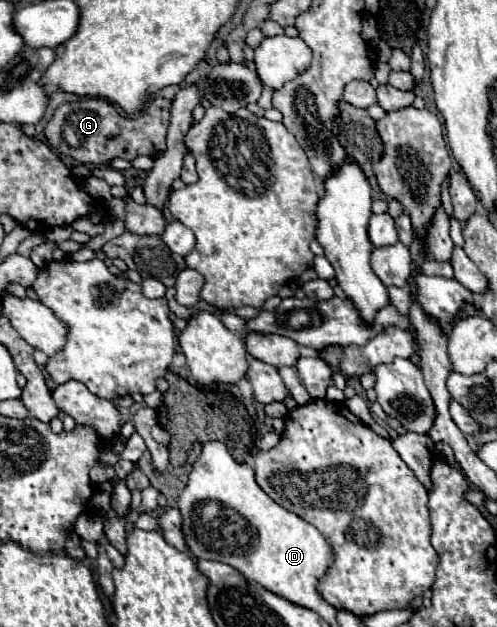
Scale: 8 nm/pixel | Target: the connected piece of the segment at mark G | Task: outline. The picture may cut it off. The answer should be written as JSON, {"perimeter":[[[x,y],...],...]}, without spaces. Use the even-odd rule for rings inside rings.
{"perimeter":[[[81,98],[79,102],[71,102],[71,104],[61,104],[53,118],[47,122],[43,134],[49,142],[49,146],[57,152],[57,154],[63,154],[63,156],[69,156],[71,160],[75,162],[81,162],[81,164],[93,164],[93,166],[103,166],[107,164],[111,158],[119,156],[119,158],[125,158],[125,160],[133,160],[135,156],[151,156],[151,158],[157,158],[159,154],[163,154],[165,150],[165,134],[167,134],[167,126],[169,126],[169,108],[171,108],[171,102],[165,100],[165,98],[155,98],[151,100],[147,106],[145,106],[145,112],[139,116],[139,118],[125,118],[117,112],[117,108],[107,102],[107,100],[101,100],[101,98]]]}

